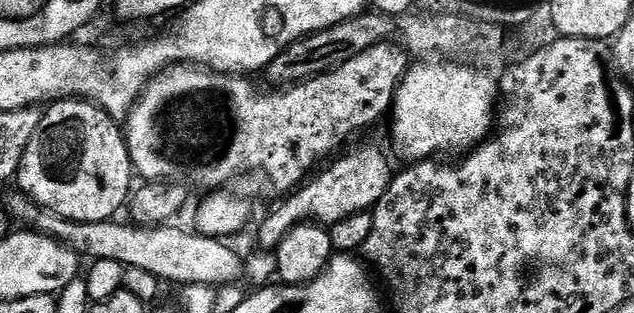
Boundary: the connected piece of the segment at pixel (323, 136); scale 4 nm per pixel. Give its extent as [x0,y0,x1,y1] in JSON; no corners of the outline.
[126,46,406,196]

